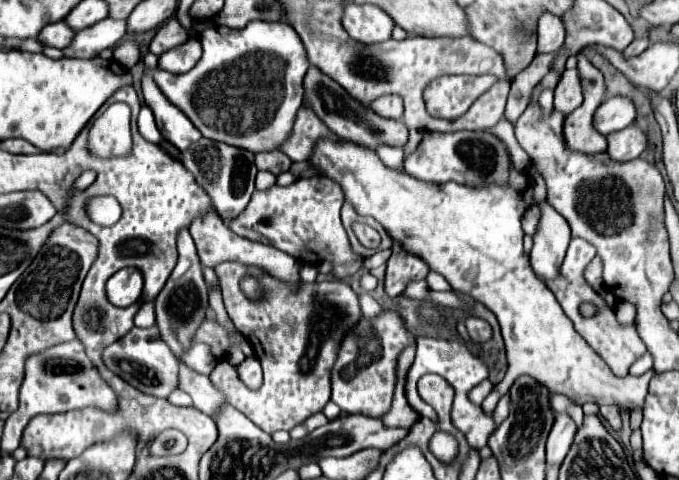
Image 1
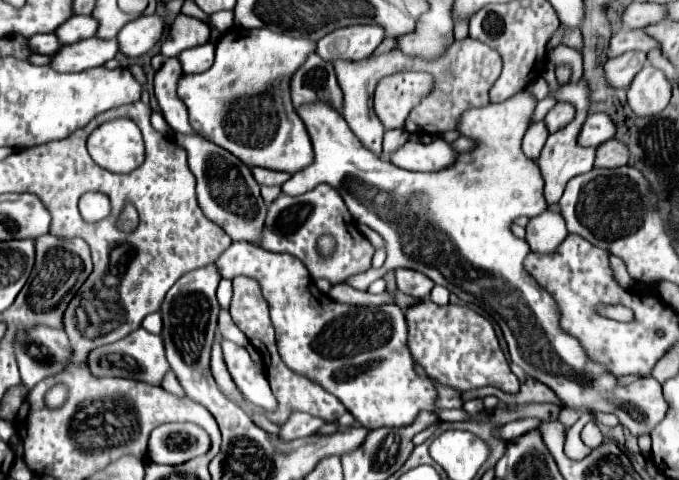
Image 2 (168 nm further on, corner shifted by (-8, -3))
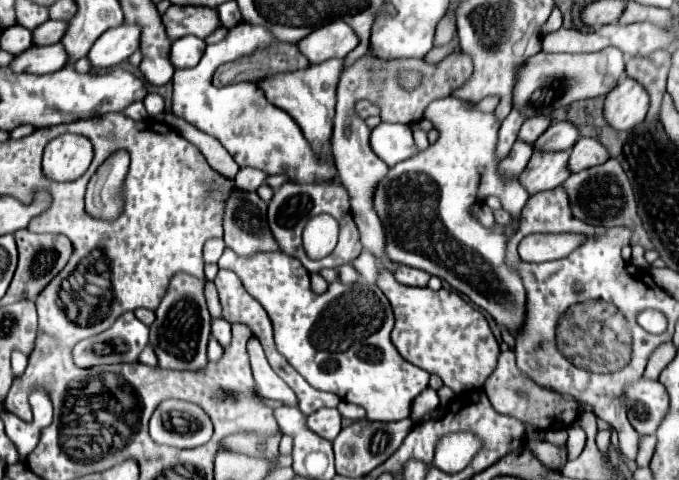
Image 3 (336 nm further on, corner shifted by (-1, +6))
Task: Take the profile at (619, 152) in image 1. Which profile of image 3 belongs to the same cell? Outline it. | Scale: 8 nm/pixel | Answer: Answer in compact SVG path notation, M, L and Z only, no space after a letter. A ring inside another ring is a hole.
M582 138L574 144L572 154L570 154L570 172L580 172L592 166L598 166L602 162L606 162L610 156L606 156L606 148L602 148L602 144L598 144L598 140L594 138Z

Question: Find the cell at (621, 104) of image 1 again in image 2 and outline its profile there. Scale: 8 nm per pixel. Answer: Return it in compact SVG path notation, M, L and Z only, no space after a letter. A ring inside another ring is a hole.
M605 113L589 115L581 127L577 143L583 147L599 147L601 143L613 137L613 121L605 117Z

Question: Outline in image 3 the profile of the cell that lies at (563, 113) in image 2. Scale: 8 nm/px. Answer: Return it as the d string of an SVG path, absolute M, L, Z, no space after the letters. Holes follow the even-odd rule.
M532 116L532 118L528 118L522 124L520 134L518 134L518 140L534 142L534 140L538 140L538 136L542 136L542 132L546 132L546 128L550 124L552 124L552 118L550 116Z

